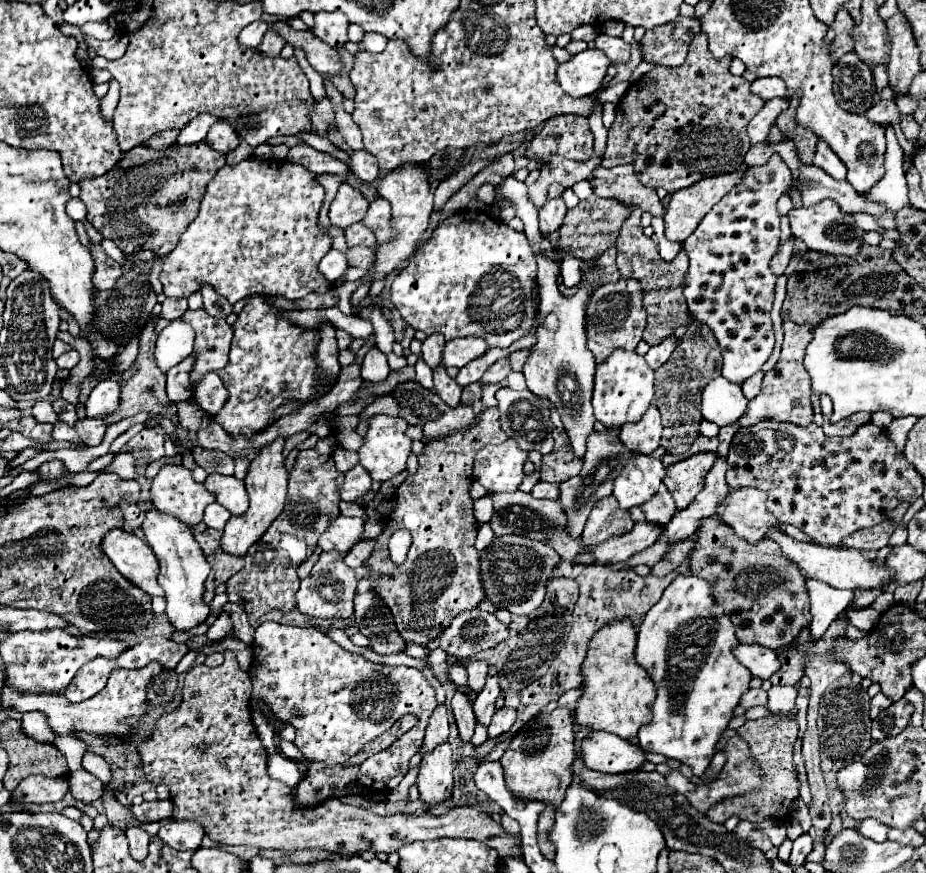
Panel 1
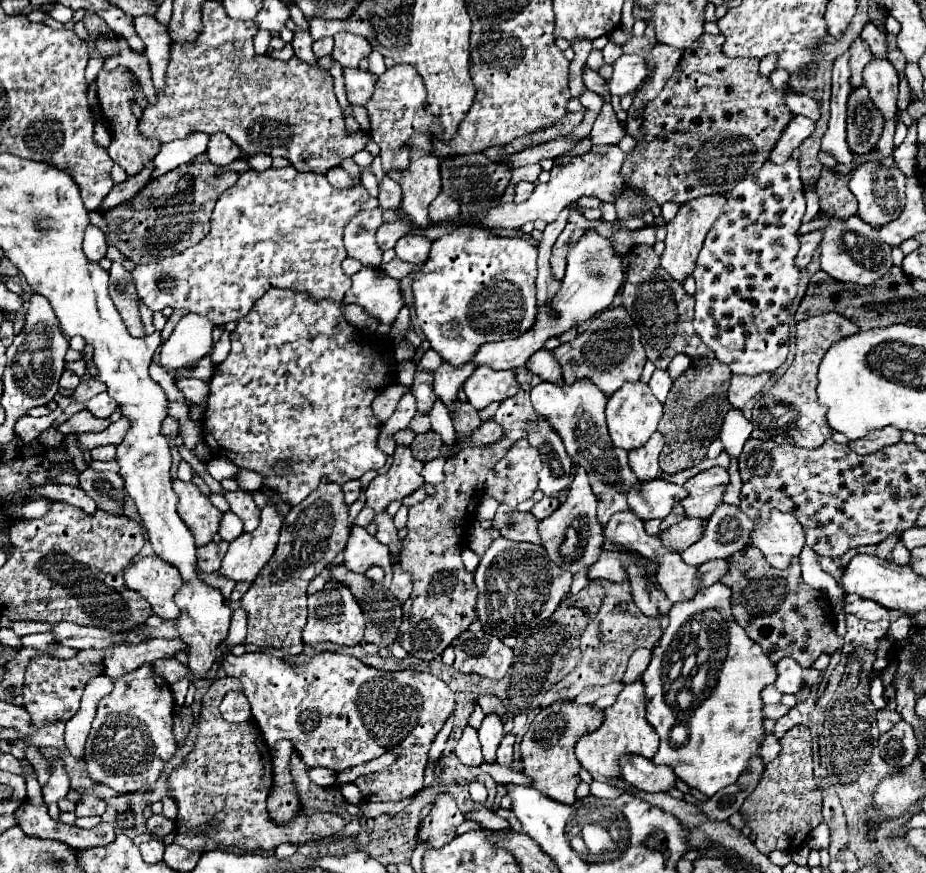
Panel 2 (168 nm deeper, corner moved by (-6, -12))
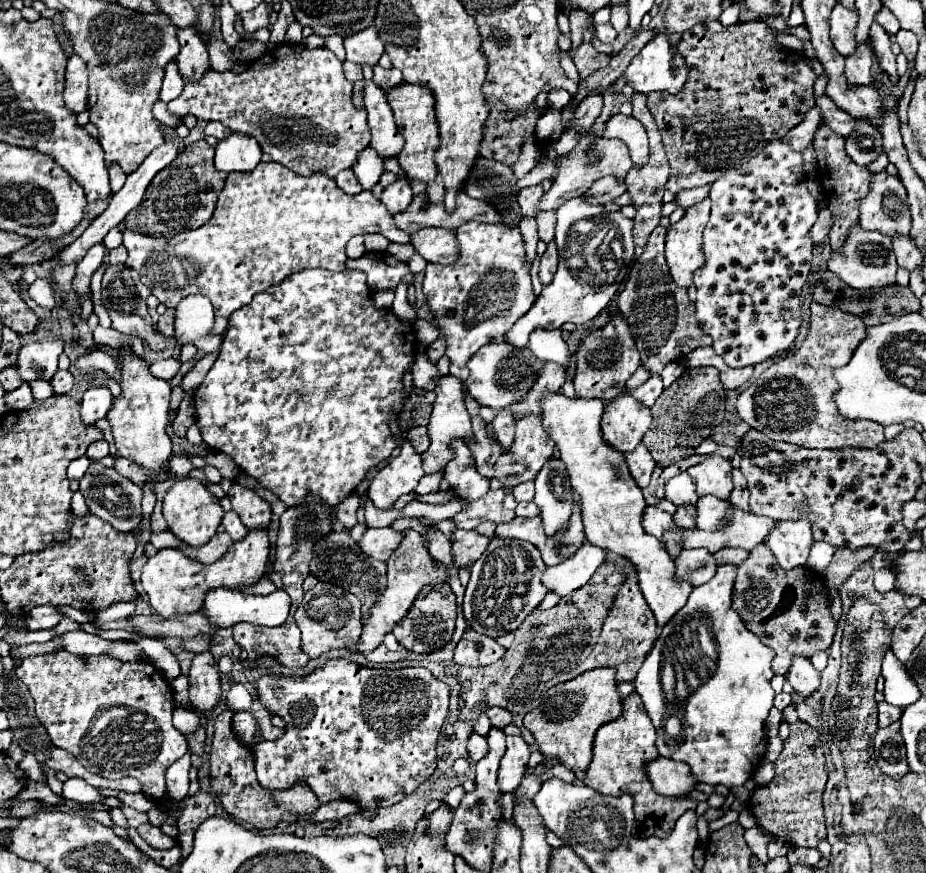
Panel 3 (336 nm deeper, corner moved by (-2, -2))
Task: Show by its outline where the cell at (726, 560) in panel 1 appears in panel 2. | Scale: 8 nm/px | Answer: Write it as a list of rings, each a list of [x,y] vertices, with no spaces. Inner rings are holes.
[[[747,546],[727,558],[727,562],[729,570],[721,576],[721,582],[733,590],[731,612],[771,662],[789,656],[809,668],[819,654],[831,654],[843,646],[843,638],[837,638],[835,634],[831,604],[819,590],[803,582],[799,558],[793,558],[785,570],[777,570],[765,562],[755,546]]]

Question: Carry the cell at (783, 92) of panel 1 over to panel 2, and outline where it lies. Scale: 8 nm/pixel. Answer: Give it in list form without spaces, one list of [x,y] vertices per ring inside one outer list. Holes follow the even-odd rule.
[[[787,92],[787,106],[793,114],[803,114],[811,120],[819,120],[819,108],[817,102],[805,94],[797,94],[797,92]]]

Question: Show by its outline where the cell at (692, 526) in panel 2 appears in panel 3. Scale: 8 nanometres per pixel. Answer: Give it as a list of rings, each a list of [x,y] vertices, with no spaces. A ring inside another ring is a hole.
[[[703,496],[699,498],[697,504],[697,526],[701,530],[709,530],[715,532],[723,526],[727,526],[731,520],[727,516],[727,510],[733,504],[729,500],[721,500],[717,496]]]

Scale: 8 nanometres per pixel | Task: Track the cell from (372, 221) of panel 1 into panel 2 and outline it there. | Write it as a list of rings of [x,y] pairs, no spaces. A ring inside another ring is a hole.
[[[405,234],[399,238],[399,242],[395,244],[395,252],[397,258],[411,262],[411,264],[419,264],[427,260],[431,248],[431,240],[423,238],[423,236],[413,236],[413,234]]]

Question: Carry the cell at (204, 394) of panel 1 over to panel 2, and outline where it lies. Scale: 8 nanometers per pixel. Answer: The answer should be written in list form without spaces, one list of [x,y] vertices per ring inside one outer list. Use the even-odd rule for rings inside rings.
[[[181,378],[175,384],[185,394],[187,400],[191,400],[197,406],[207,406],[207,400],[209,400],[209,382],[195,380],[195,378]]]

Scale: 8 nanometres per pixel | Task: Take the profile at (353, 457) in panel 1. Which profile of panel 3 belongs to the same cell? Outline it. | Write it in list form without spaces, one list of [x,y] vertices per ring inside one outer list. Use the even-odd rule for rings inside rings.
[[[353,492],[351,496],[347,496],[347,500],[343,500],[343,504],[337,506],[335,518],[339,520],[341,526],[345,526],[347,530],[351,530],[351,528],[357,524],[357,516],[355,516],[357,508],[359,508],[359,498],[357,498],[357,494]]]

